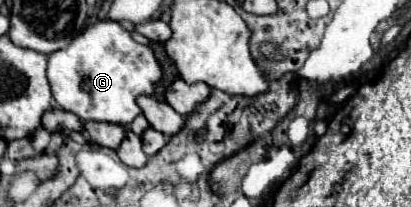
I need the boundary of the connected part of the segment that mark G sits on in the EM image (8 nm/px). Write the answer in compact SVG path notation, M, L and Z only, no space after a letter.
M97 20L87 26L67 48L49 54L47 78L59 108L73 112L81 120L111 122L129 126L141 114L137 96L153 96L163 70L149 46L137 44L119 22Z

